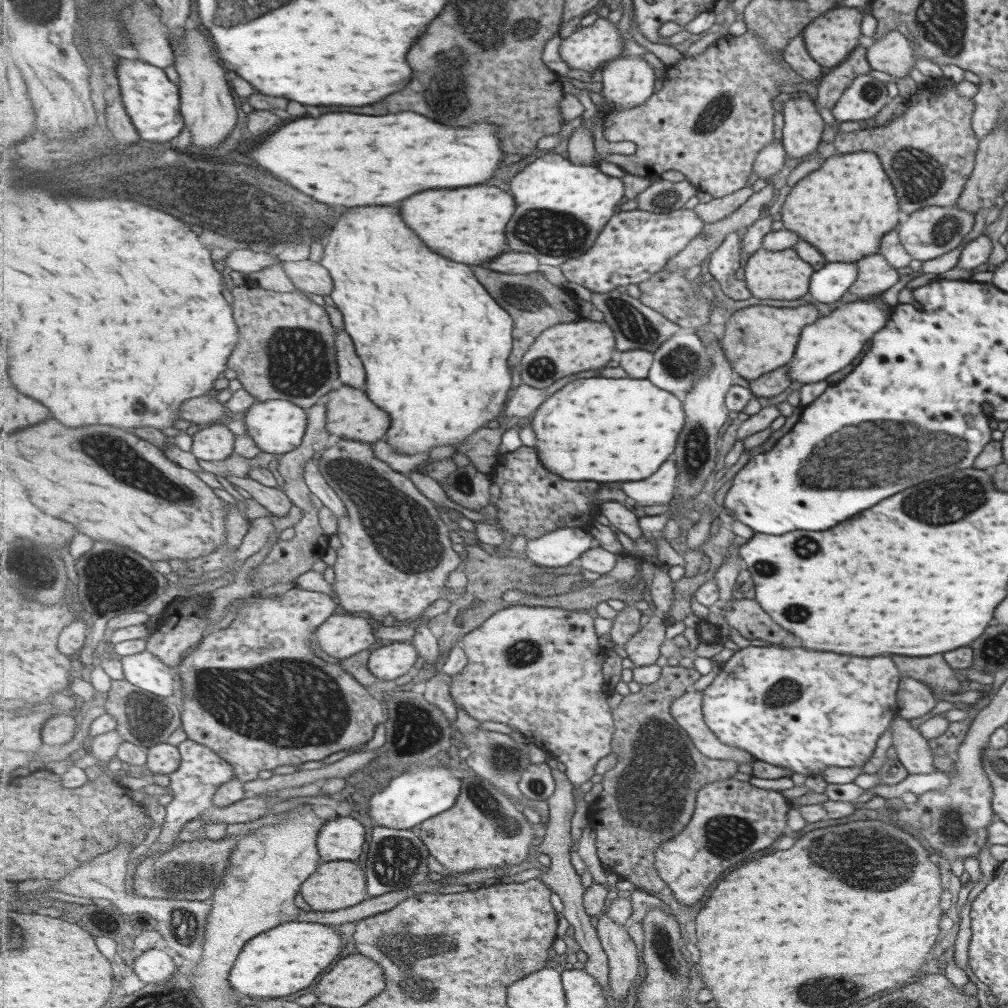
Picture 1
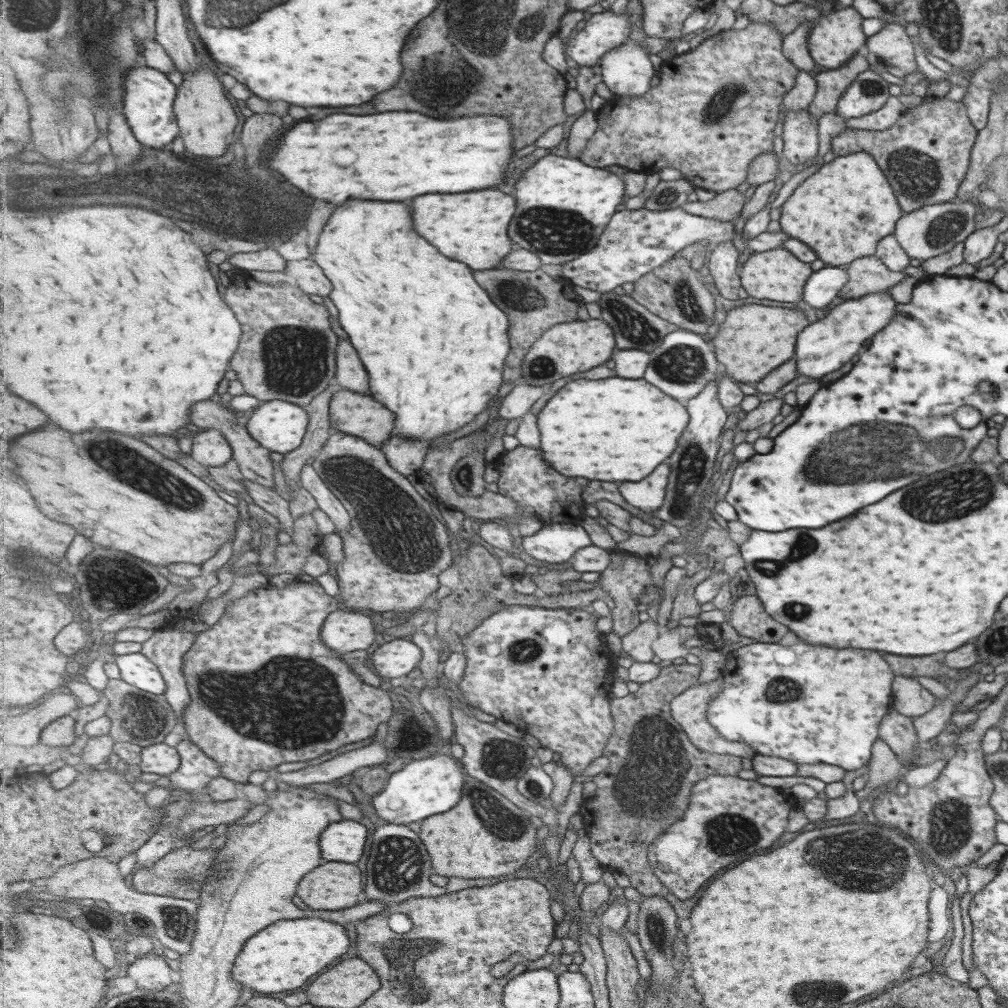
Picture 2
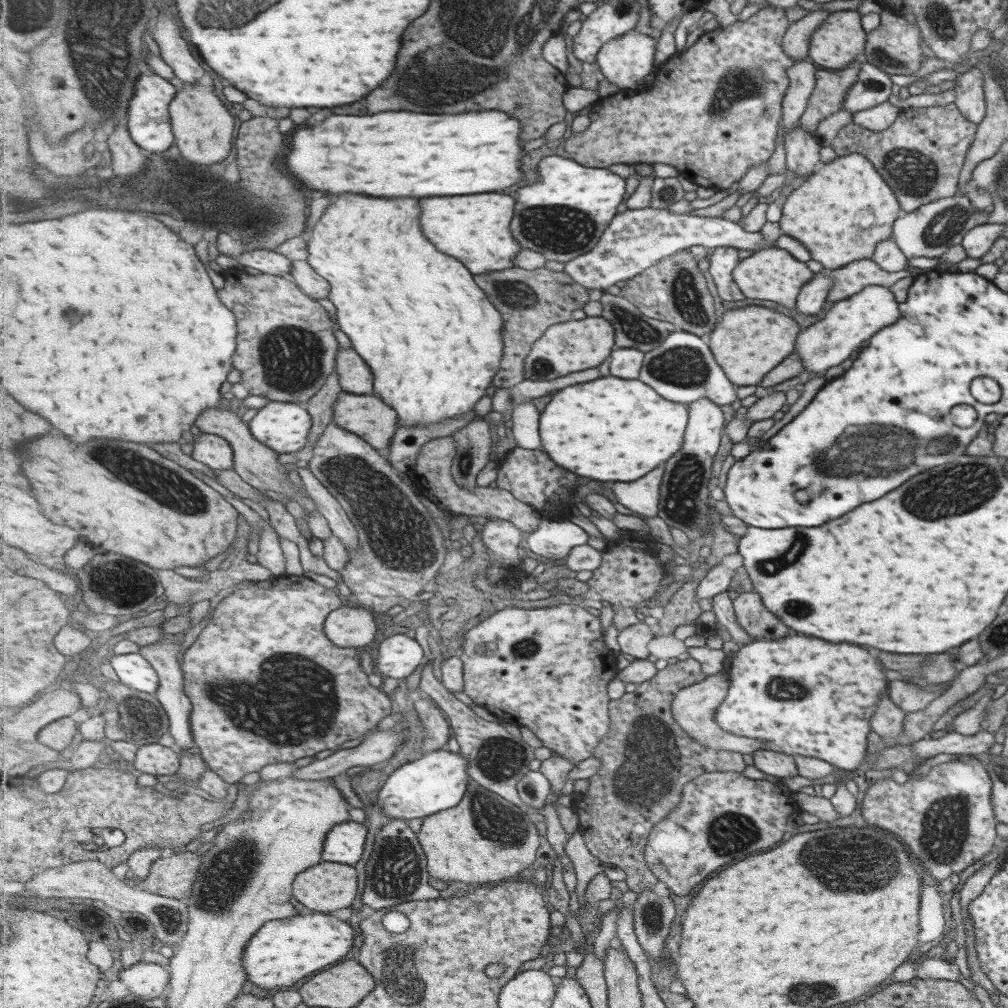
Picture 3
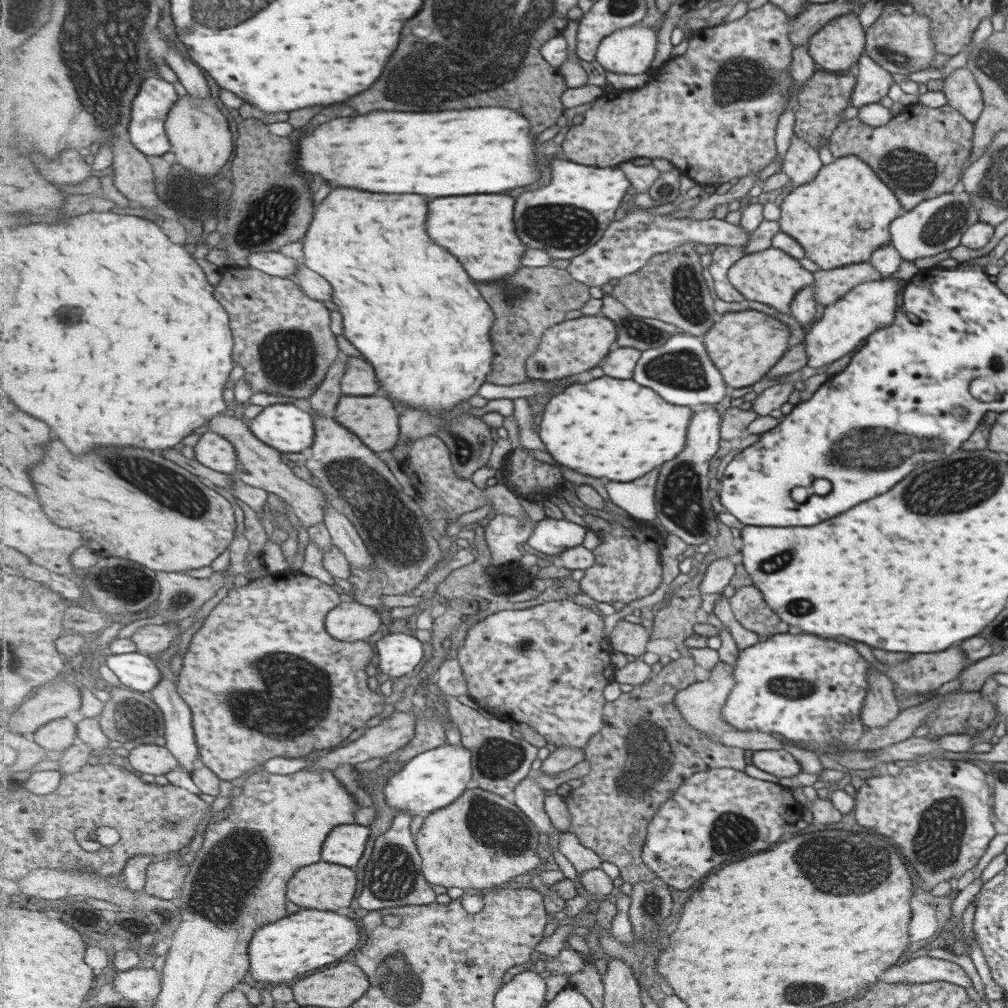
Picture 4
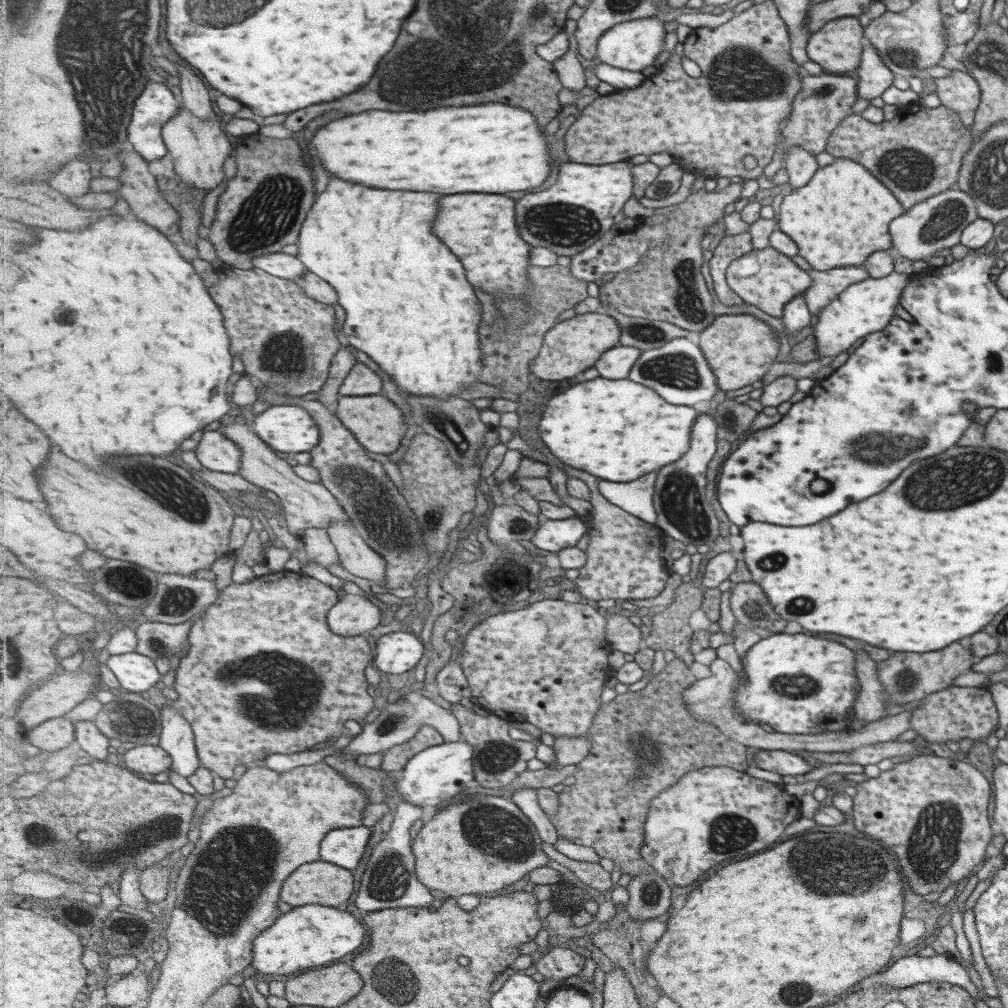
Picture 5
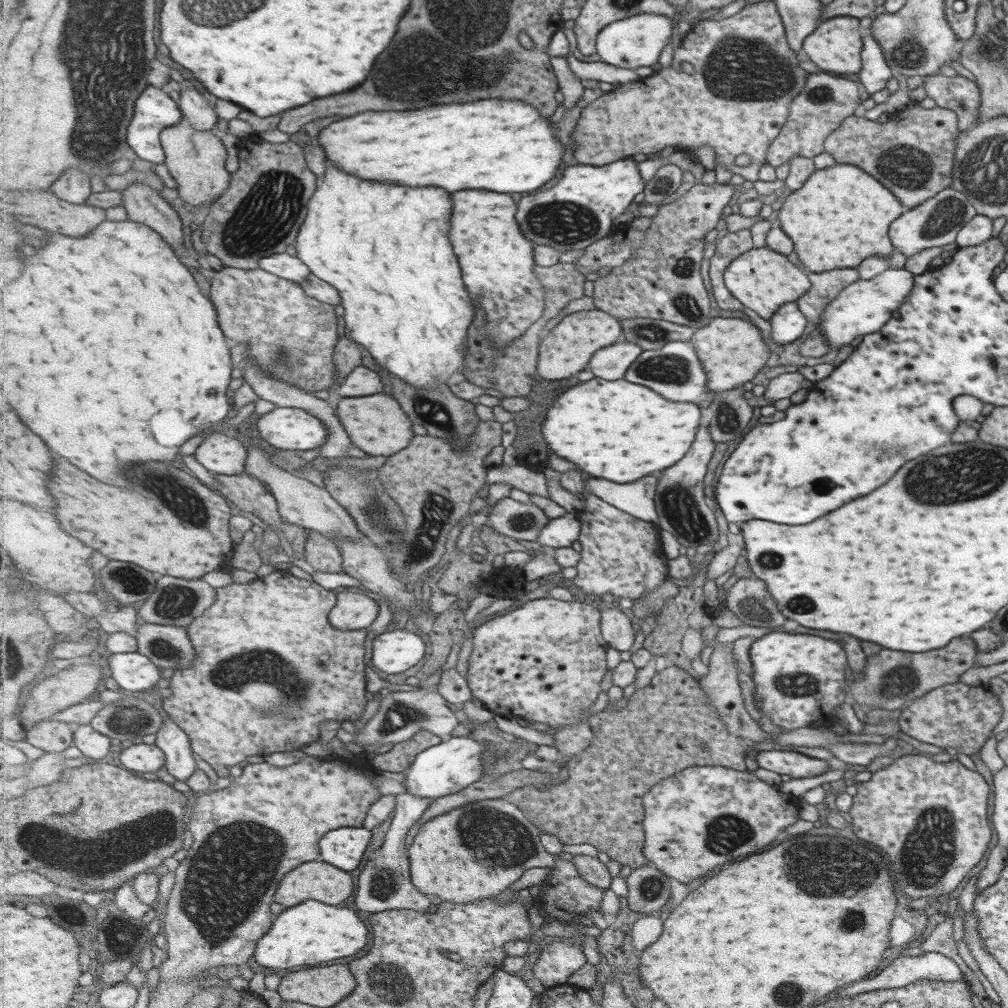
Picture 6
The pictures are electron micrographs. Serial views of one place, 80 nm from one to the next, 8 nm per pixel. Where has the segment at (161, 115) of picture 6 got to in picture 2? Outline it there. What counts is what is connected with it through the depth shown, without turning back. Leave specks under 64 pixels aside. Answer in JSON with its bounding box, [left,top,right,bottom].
[123,65,182,149]

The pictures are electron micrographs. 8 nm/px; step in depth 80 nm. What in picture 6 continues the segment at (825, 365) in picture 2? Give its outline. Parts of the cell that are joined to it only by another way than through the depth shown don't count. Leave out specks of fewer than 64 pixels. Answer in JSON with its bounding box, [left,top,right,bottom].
[816,266,914,349]

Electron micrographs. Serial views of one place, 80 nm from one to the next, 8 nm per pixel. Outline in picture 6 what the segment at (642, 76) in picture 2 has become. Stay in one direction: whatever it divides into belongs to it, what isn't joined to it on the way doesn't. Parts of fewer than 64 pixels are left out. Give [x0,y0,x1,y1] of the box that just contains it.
[596,12,673,69]

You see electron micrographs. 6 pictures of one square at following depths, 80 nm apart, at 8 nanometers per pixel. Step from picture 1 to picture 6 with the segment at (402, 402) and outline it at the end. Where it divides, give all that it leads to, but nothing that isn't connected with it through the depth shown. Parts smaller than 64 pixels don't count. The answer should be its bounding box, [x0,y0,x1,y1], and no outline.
[296,164,477,388]

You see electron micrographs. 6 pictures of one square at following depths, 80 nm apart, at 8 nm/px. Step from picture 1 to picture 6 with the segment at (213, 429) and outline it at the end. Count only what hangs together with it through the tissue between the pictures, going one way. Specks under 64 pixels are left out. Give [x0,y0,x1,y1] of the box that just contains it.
[195,432,247,475]

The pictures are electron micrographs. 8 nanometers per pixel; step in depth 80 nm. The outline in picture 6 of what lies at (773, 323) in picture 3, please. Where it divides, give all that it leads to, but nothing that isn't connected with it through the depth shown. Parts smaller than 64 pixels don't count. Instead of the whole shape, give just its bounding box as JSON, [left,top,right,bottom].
[689,318,769,392]

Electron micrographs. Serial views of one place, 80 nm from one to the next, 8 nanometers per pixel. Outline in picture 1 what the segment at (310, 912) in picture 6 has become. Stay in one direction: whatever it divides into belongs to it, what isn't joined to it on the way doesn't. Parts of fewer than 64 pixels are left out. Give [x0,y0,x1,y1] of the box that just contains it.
[230,921,343,998]

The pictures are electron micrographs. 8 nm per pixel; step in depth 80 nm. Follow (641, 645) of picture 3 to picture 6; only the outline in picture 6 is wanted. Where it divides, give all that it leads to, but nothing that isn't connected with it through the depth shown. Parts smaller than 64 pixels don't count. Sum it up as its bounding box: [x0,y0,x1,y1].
[601,608,637,651]

